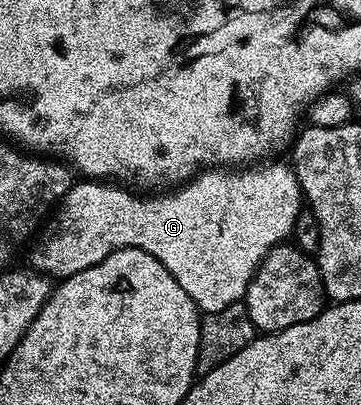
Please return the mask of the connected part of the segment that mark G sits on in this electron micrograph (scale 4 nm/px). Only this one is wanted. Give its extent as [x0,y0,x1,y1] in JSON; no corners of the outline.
[29,164,304,314]

